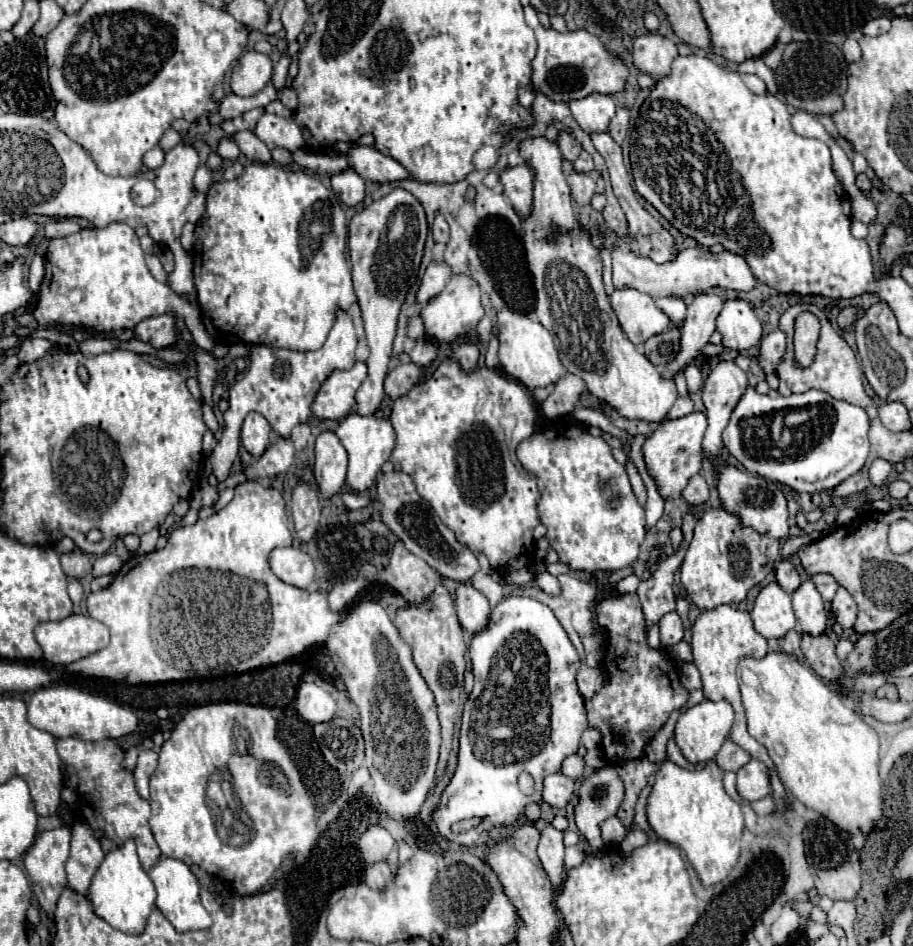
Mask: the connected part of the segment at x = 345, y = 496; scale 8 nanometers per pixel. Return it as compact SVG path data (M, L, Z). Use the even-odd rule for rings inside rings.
M346 491L341 494L344 505L349 510L358 510L368 506L373 502L370 496L367 494L358 494L358 496L351 491Z

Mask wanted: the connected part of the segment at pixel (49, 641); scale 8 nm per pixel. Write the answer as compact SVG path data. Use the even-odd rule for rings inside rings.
M72 613L62 621L44 621L38 623L34 629L36 641L44 651L44 659L52 665L70 665L82 657L88 657L100 649L104 649L110 641L110 631L104 623L92 619L90 615Z

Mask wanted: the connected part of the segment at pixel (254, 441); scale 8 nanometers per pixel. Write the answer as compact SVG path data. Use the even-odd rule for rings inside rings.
M250 413L242 425L242 445L254 457L260 457L268 447L270 423L260 413Z

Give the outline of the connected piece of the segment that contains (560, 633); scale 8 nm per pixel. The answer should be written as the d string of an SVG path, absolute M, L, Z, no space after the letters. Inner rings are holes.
M504 597L496 607L492 607L486 629L472 635L468 651L474 673L474 689L468 695L462 713L458 767L452 781L444 789L442 805L438 807L438 811L432 813L432 817L438 825L440 835L448 841L454 841L458 845L484 845L488 841L490 827L508 825L522 817L524 807L530 801L542 801L542 779L550 773L560 771L564 757L578 751L580 737L588 729L588 721L584 697L576 687L580 659L566 631L562 629L548 605L530 597ZM522 771L534 777L532 795L524 795L518 787L518 777ZM474 817L482 819L478 827L464 833L452 831L454 823Z

